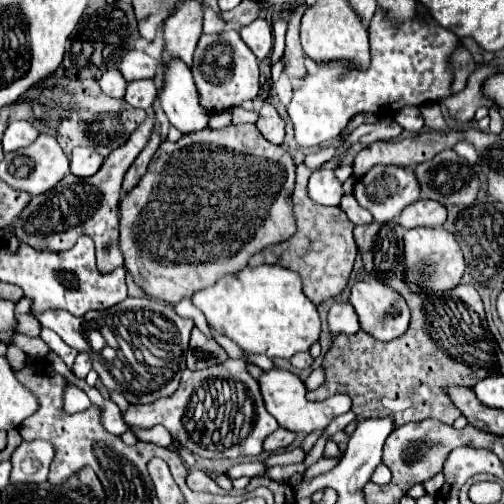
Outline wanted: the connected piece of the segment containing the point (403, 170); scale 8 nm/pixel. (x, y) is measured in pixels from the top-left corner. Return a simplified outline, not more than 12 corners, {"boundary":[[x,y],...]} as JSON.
{"boundary":[[374,165],[356,201],[388,223],[420,199],[412,169]]}

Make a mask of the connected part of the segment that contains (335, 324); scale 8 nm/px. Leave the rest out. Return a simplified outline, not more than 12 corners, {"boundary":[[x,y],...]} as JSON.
{"boundary":[[334,303],[328,313],[332,335],[360,331],[350,303]]}

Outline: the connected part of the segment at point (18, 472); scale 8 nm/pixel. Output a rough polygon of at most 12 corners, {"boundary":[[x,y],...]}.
{"boundary":[[22,441],[12,453],[12,483],[42,483],[54,445]]}

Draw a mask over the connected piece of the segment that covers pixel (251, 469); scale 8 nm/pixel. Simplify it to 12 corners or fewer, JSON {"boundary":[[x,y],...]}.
{"boundary":[[264,461],[238,463],[228,469],[232,479],[256,477],[268,467]]}

